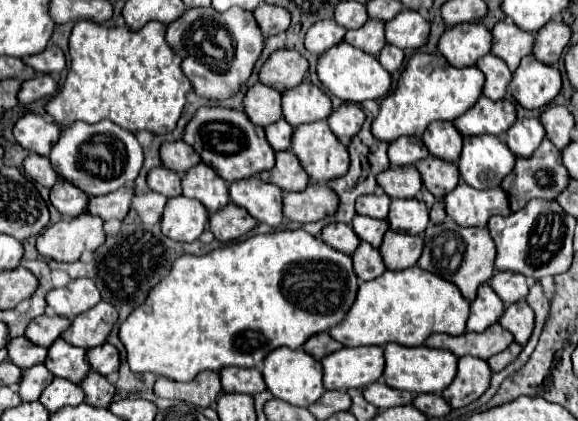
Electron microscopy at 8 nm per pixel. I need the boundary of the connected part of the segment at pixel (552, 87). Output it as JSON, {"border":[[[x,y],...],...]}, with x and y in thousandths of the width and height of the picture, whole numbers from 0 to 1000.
{"border":[[[910,131],[896,159],[896,169],[886,173],[886,192],[882,192],[882,226],[910,259],[934,259],[945,254],[969,216],[972,207],[972,183],[969,169],[955,154],[941,154],[934,150],[924,131]]]}

